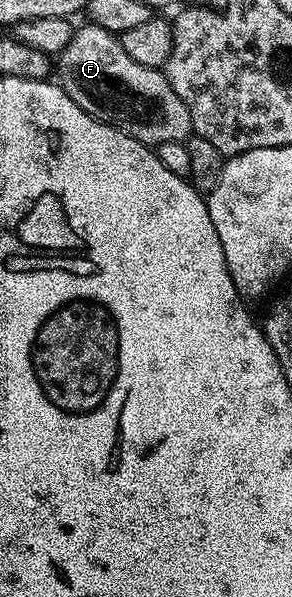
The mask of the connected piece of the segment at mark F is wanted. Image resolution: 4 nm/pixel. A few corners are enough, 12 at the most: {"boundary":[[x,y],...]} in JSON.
{"boundary":[[75,29],[56,82],[145,146],[194,134],[165,73],[121,37]]}

